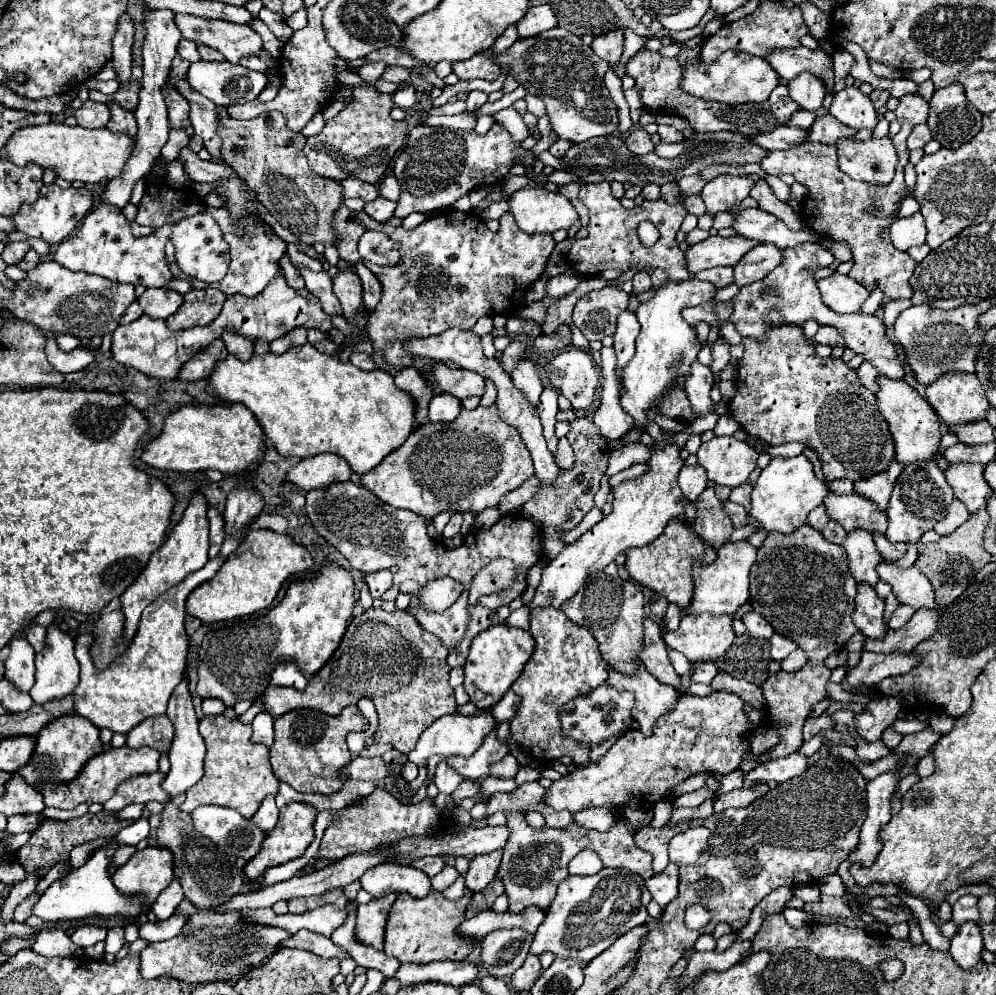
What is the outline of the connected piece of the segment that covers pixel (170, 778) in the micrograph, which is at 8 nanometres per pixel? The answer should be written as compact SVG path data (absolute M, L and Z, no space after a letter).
M183 679L171 699L169 699L169 707L167 707L167 717L171 719L173 727L175 727L175 737L173 737L173 743L171 743L171 749L169 749L169 761L171 761L171 771L167 773L165 781L161 783L161 787L167 791L169 797L177 797L181 793L185 793L189 787L193 787L199 777L203 775L203 757L205 757L205 743L203 743L203 737L199 735L199 719L195 715L195 709L193 709L193 703L191 703L191 695L189 695L189 689L187 689L187 679Z

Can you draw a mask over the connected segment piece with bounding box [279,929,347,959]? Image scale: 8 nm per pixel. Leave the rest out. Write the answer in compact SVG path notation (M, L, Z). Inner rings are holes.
M301 929L301 933L291 935L289 939L281 941L279 947L293 947L293 949L303 949L303 951L311 951L319 957L347 957L347 951L341 949L339 945L335 945L329 937L319 935L319 933L305 933L305 929Z

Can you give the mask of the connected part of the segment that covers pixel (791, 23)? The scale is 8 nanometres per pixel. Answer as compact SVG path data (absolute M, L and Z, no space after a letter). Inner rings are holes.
M761 1L759 7L751 15L747 15L747 17L743 17L739 21L727 23L715 35L707 37L703 41L703 47L701 47L701 53L699 53L699 61L709 65L719 55L723 55L725 51L731 51L731 49L733 51L745 51L745 53L751 53L751 55L759 55L759 57L765 59L775 49L799 47L801 39L805 35L809 35L809 27L805 25L801 9L797 5L787 9L787 7L783 7L781 3L775 3L775 1Z

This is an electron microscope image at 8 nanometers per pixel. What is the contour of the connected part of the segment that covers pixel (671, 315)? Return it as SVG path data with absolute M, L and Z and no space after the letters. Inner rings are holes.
M691 277L683 283L669 281L665 283L665 287L655 289L653 299L637 309L635 315L641 323L641 331L637 335L637 353L621 373L623 391L619 395L623 411L633 417L633 429L621 437L621 447L639 443L639 437L645 433L643 429L649 423L647 413L659 405L665 393L673 389L683 389L685 377L691 373L691 363L697 359L701 343L697 341L697 333L683 321L681 311L685 307L693 307L713 299L715 291L717 287L713 283L701 281L697 277Z

